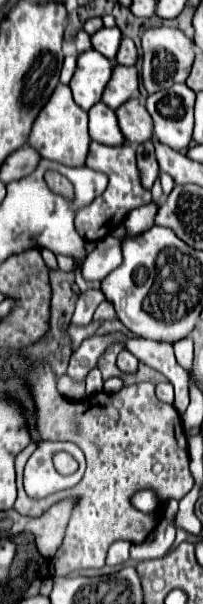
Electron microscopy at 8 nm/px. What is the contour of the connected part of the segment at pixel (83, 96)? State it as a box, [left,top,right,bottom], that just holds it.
[70,50,114,110]

